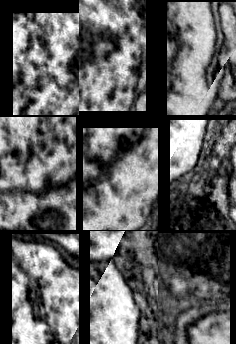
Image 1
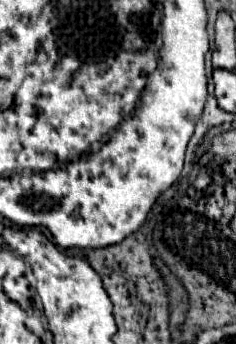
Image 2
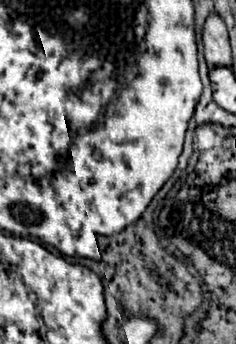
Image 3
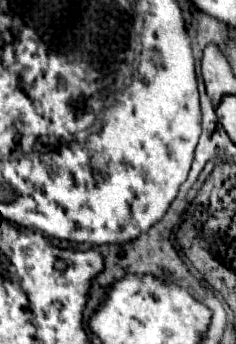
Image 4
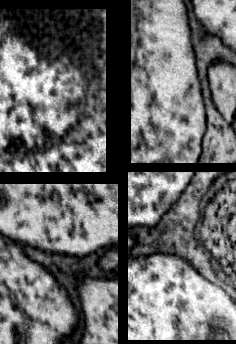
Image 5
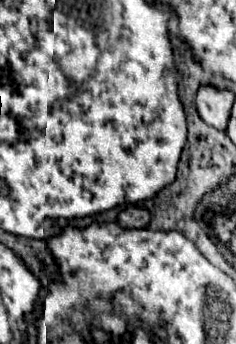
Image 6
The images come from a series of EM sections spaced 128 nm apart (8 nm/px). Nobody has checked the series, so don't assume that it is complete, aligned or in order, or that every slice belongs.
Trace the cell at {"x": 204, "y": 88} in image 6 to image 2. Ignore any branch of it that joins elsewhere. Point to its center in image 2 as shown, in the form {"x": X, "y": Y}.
{"x": 225, "y": 38}

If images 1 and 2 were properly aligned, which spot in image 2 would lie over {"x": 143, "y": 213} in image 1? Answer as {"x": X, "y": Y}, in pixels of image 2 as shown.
{"x": 132, "y": 214}

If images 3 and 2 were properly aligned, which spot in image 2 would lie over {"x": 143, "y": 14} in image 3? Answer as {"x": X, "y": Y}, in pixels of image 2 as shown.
{"x": 147, "y": 27}

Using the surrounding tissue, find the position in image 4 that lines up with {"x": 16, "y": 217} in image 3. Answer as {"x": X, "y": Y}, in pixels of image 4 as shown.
{"x": 12, "y": 204}

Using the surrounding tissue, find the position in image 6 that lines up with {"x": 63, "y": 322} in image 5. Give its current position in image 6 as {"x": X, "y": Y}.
{"x": 64, "y": 290}

